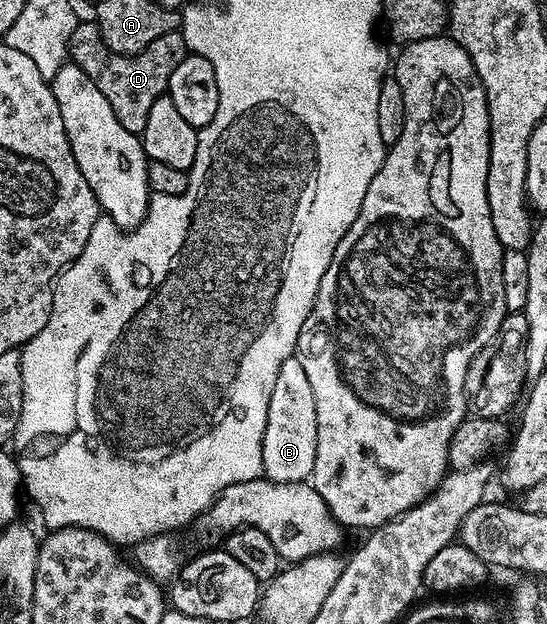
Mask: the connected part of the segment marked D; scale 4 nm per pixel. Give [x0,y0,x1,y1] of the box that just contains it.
[68,23,189,135]

